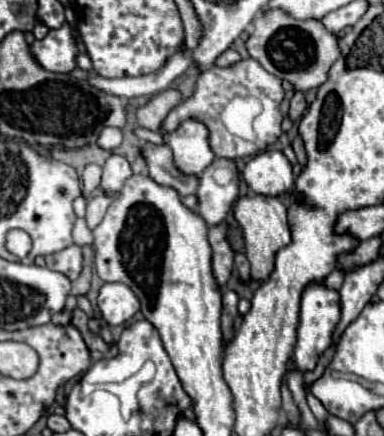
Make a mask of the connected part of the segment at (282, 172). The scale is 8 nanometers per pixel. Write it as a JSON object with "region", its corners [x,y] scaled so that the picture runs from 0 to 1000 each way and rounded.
{"region":[[[729,344],[667,353],[630,390],[641,422],[688,450],[734,450],[766,431],[766,394],[750,362]]]}

